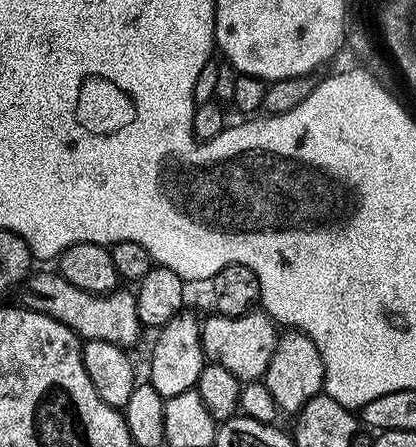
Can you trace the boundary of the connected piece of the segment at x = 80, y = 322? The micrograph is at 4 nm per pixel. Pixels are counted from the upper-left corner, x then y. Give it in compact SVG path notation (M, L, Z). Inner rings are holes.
M56 271L52 273L33 272L22 286L23 304L27 308L33 309L35 313L44 313L62 322L63 325L70 326L73 331L80 334L85 342L105 341L132 347L142 332L140 319L136 314L136 294L132 291L120 292L82 291L82 287L74 287L74 283L70 283Z

